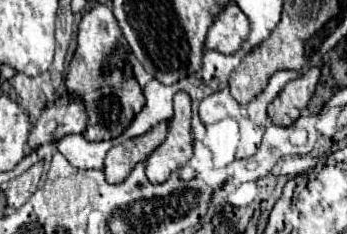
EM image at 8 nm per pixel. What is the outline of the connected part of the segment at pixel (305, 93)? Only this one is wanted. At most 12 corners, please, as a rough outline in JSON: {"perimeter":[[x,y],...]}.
{"perimeter":[[320,69],[288,81],[268,105],[270,119],[292,125],[314,95]]}

